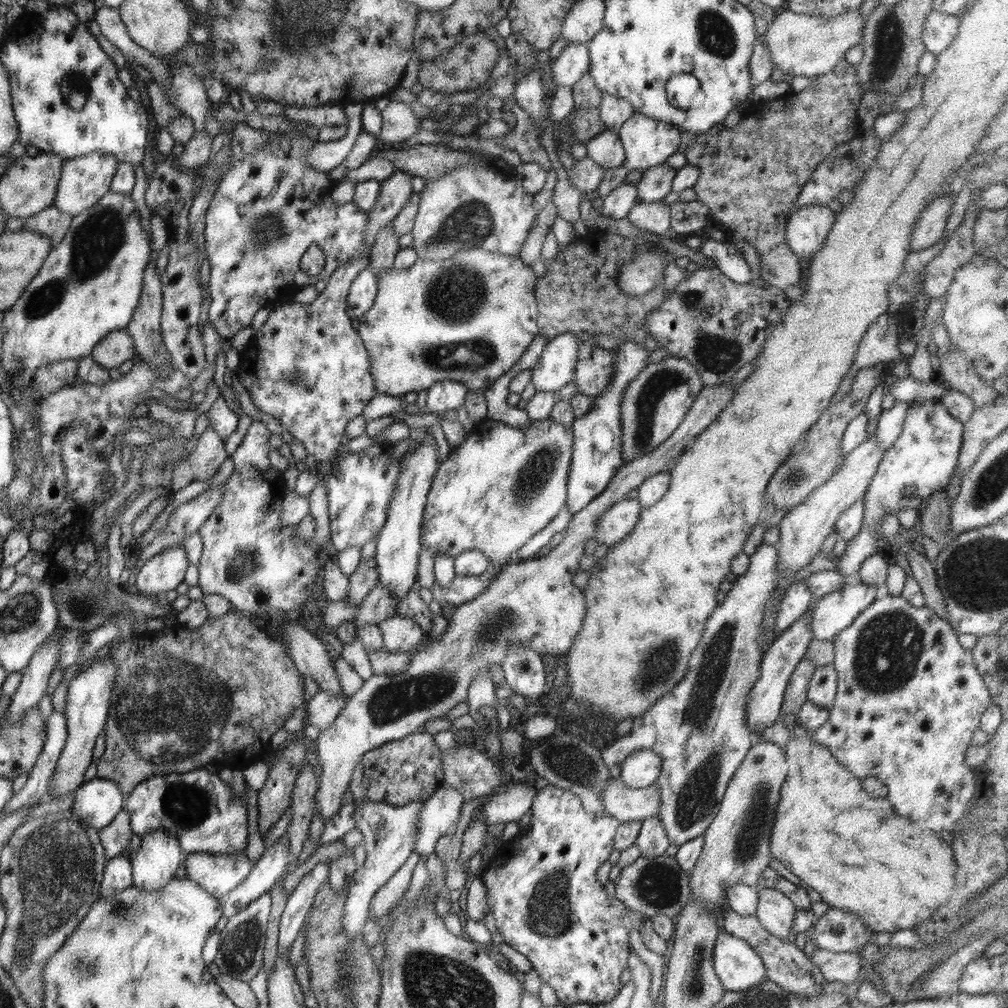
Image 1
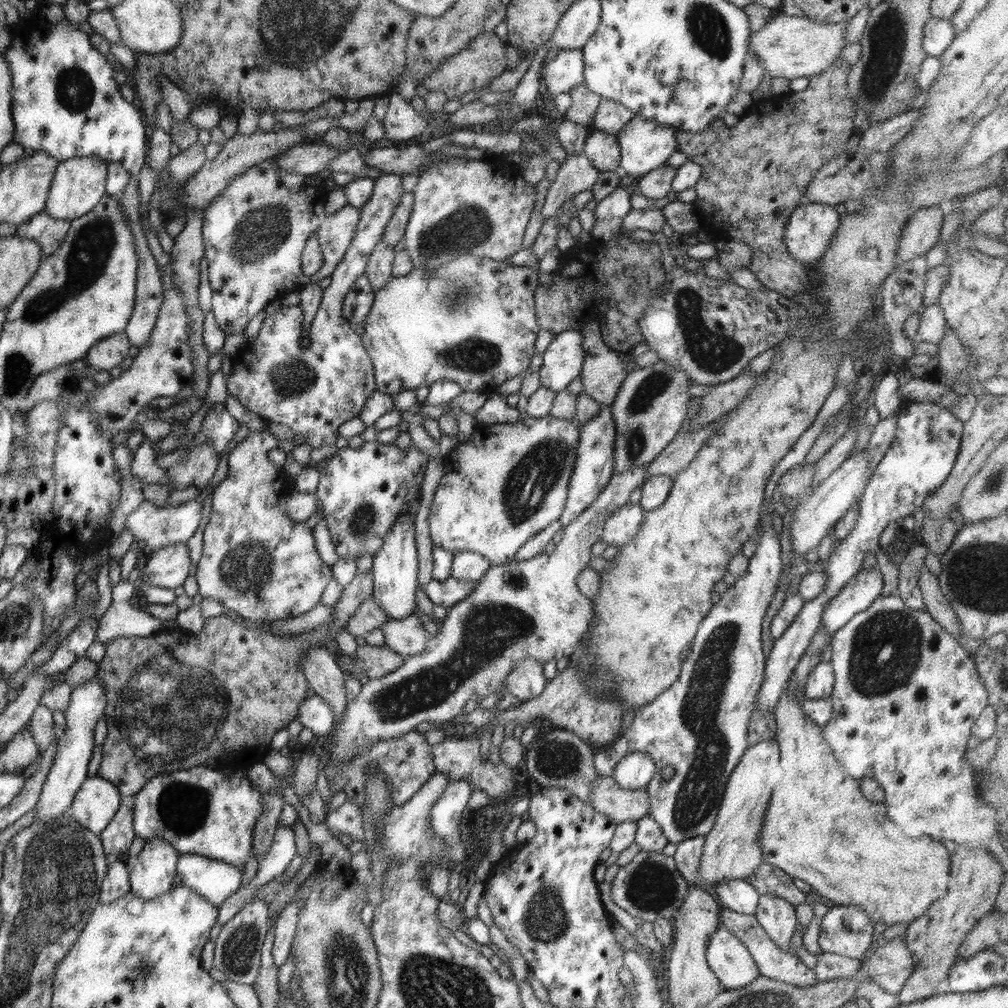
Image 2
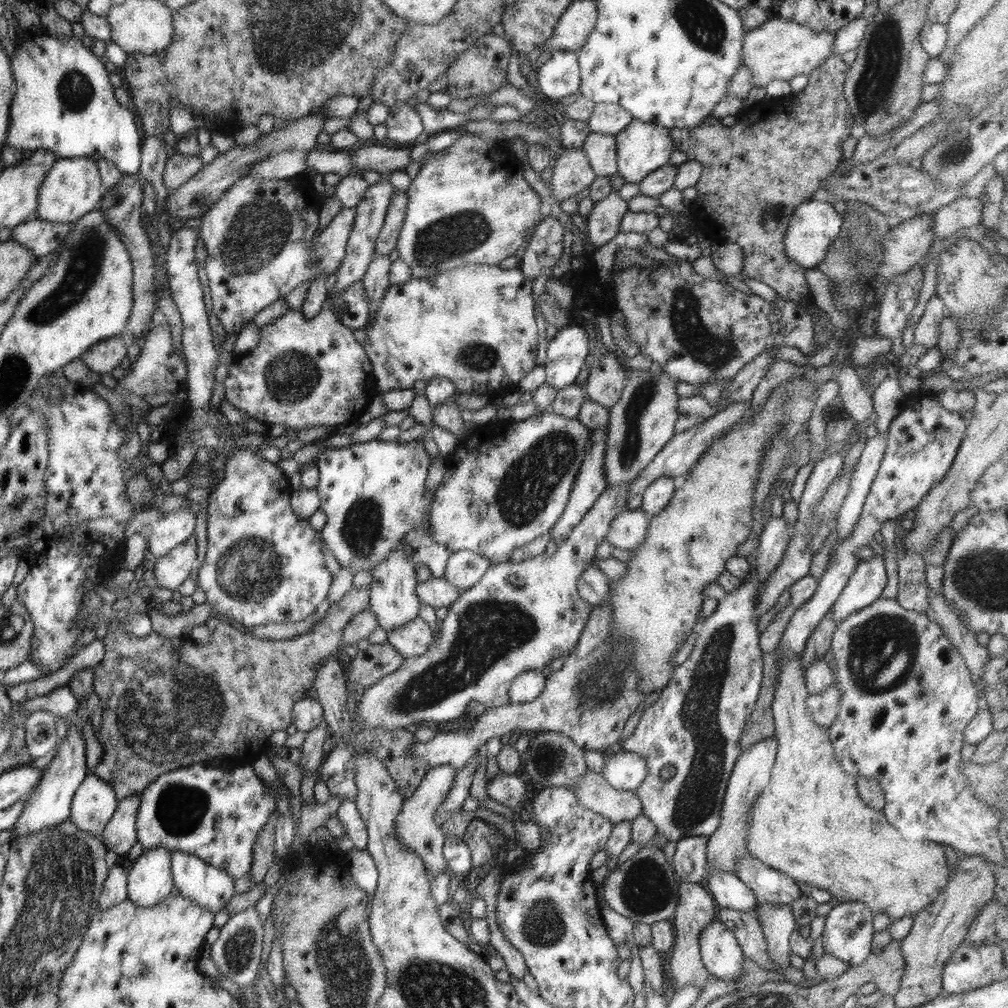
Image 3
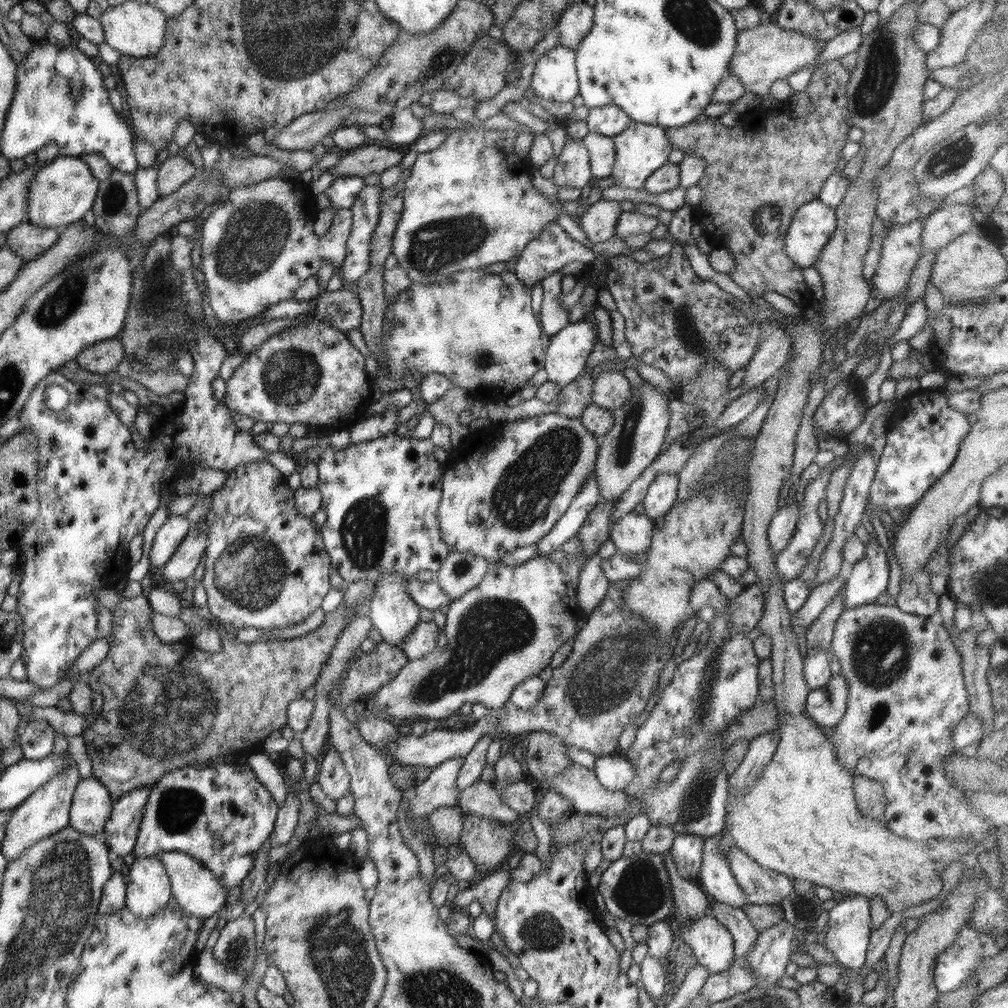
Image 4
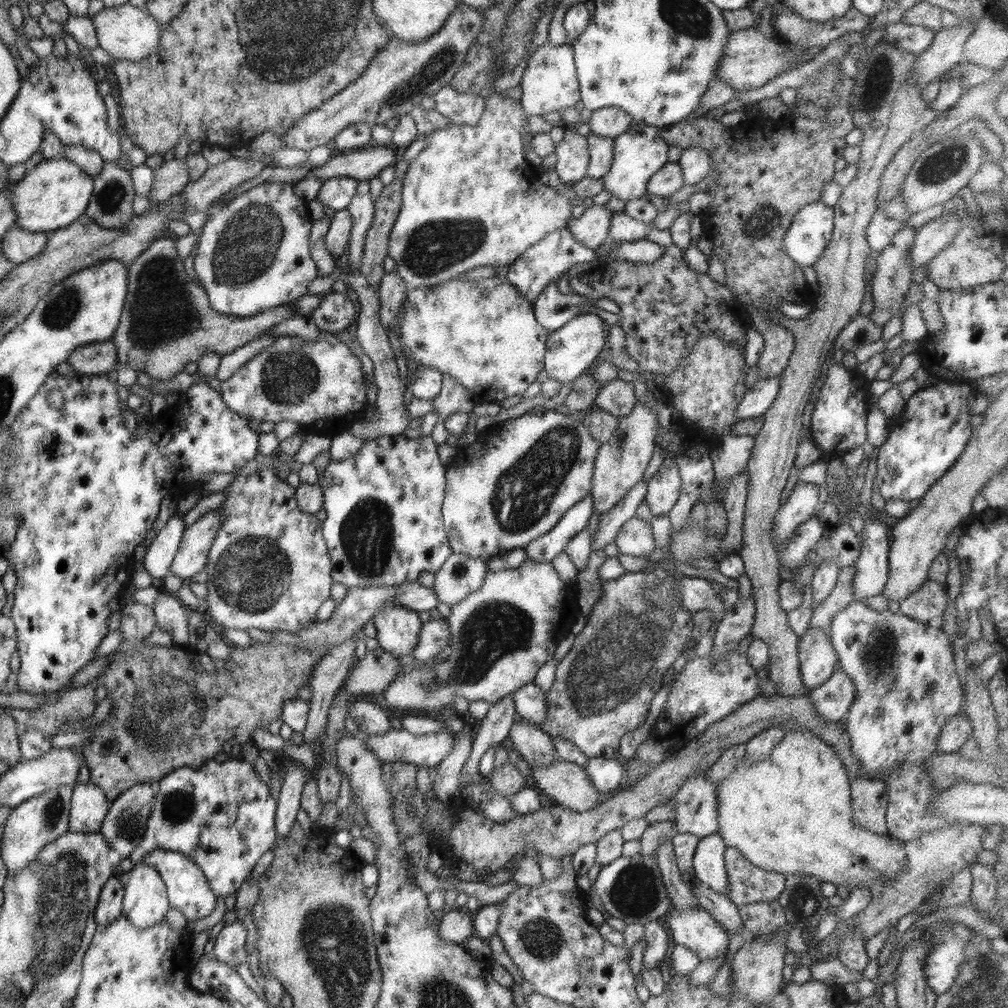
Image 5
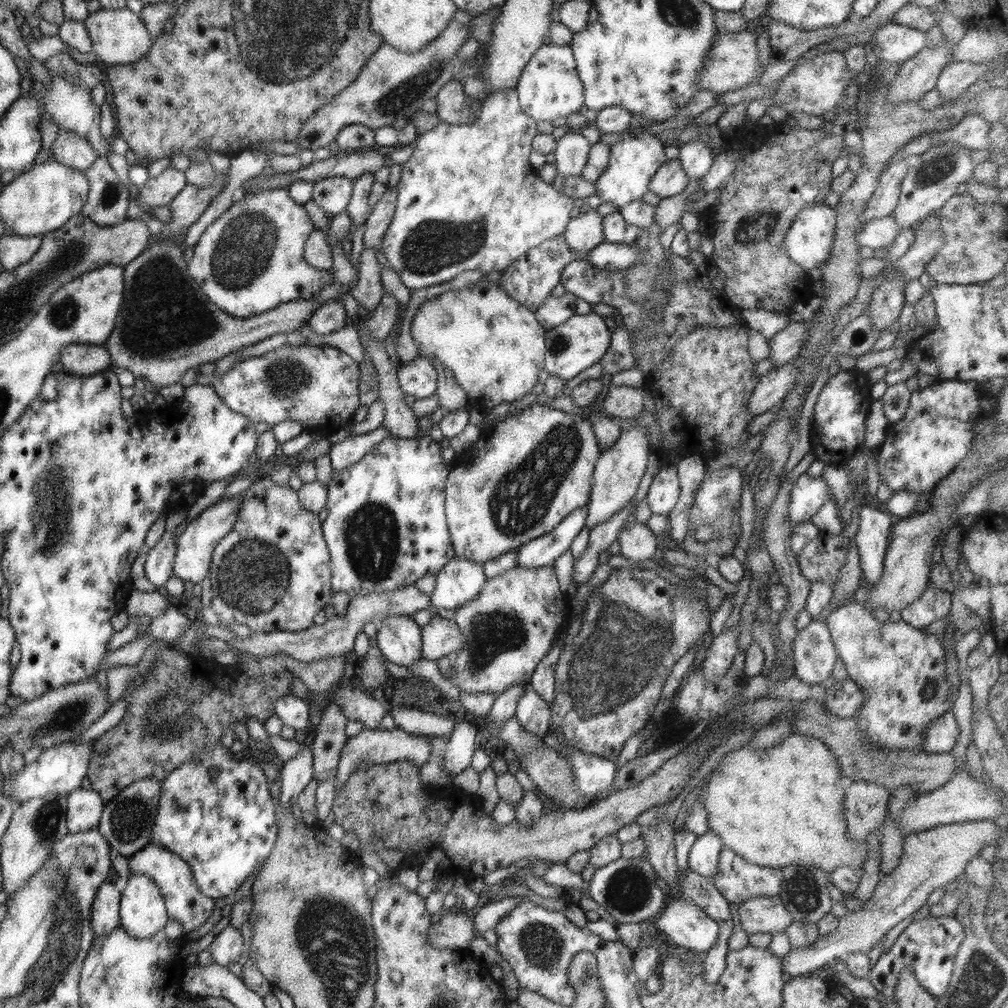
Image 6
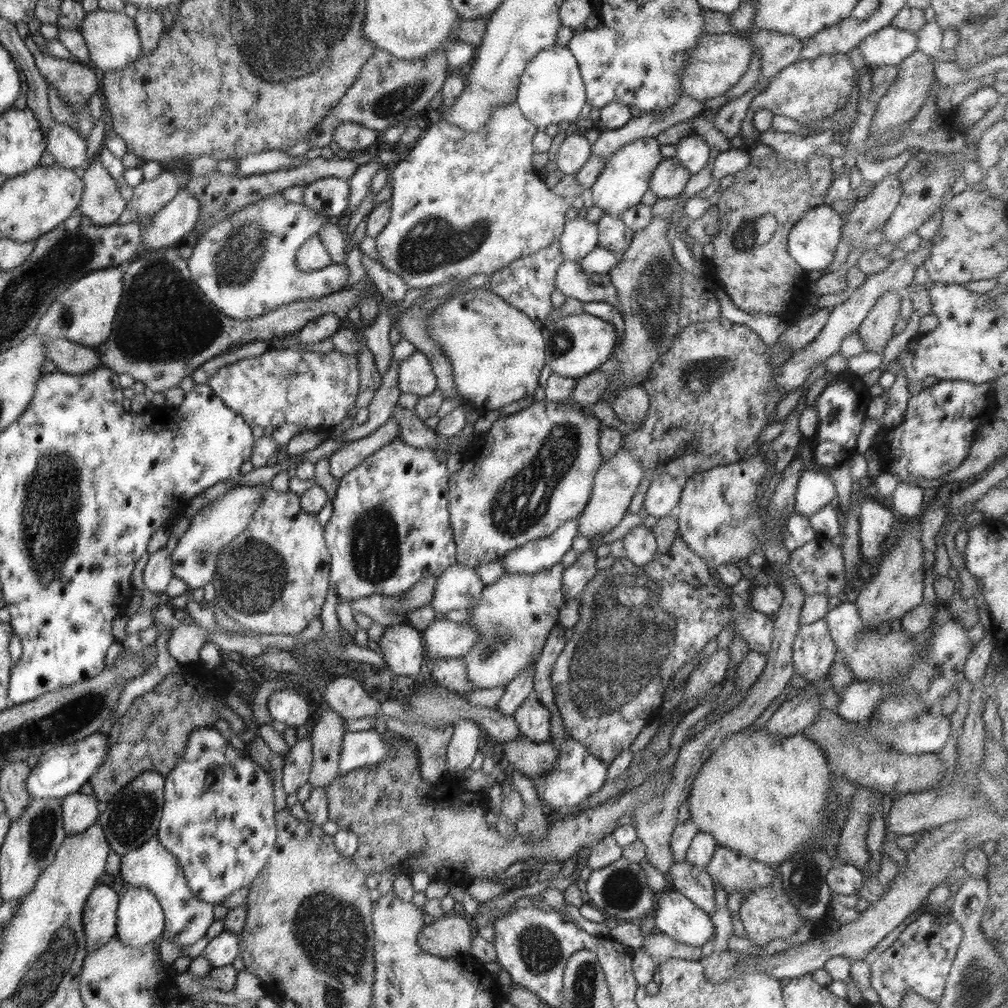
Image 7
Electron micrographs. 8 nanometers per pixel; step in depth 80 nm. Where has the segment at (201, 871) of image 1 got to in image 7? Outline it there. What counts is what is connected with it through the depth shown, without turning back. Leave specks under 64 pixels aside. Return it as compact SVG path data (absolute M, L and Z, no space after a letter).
M154 835L143 846L122 855L120 877L124 887L145 886L158 896L159 903L163 905L167 913L167 931L164 932L163 939L176 942L184 948L184 946L196 944L200 938L204 938L215 919L214 904L200 900L191 892L191 887L187 884L187 877L184 876L182 868L179 858L174 857L170 850Z

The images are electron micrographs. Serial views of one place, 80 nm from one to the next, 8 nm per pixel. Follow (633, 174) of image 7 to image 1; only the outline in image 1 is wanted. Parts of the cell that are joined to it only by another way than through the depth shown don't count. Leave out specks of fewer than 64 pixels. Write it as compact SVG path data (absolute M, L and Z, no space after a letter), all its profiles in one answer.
M635 112L624 124L616 131L618 138L622 141L625 150L623 162L626 170L642 170L666 164L668 156L677 152L681 141L681 130L672 123L654 120Z

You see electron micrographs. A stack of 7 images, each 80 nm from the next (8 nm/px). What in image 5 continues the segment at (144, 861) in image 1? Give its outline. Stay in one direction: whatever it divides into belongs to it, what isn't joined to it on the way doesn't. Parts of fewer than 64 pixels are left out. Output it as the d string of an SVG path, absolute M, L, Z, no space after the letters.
M140 862L134 865L128 876L123 896L123 915L140 929L162 923L170 904L166 896L167 885L156 866Z

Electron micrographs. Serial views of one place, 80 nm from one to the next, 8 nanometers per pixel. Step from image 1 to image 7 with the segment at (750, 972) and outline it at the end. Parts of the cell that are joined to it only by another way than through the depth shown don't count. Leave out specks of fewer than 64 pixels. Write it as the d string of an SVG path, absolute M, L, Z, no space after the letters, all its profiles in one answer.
M671 887L658 894L655 908L655 931L663 932L678 942L701 947L710 940L712 933L715 931L710 915Z

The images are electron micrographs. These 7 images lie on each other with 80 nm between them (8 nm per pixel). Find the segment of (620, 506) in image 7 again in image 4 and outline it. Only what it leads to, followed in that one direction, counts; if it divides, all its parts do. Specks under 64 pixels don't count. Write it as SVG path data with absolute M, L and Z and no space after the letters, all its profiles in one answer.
M640 379L636 387L632 387L631 395L628 402L624 406L614 410L615 421L610 432L600 439L598 456L595 462L595 479L597 486L600 486L601 500L610 500L611 498L619 498L620 495L634 482L639 476L650 466L657 456L661 454L666 445L666 431L669 421L669 410L666 397L657 388L652 387L648 382Z

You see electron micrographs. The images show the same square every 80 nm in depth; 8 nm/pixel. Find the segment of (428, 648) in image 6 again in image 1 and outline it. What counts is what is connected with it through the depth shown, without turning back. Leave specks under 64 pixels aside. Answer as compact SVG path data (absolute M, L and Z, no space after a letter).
M403 613L377 623L384 639L386 653L416 652L426 637L426 632Z

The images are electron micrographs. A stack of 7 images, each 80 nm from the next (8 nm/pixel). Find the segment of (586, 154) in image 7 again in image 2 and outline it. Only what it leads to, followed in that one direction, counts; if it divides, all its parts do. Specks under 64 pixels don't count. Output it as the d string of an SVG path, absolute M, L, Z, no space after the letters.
M583 152L568 155L559 163L556 179L548 189L541 212L545 220L555 216L567 198L592 188L598 176L600 171L594 168L592 161Z

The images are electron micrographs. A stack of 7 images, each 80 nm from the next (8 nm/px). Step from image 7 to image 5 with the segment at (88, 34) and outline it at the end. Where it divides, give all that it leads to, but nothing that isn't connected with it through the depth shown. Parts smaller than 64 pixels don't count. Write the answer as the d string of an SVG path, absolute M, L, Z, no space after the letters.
M127 2L122 6L101 10L91 18L91 21L96 28L97 46L106 50L113 61L130 60L138 62L146 57L155 57L159 49L159 41L162 39L162 26L147 9L141 10Z

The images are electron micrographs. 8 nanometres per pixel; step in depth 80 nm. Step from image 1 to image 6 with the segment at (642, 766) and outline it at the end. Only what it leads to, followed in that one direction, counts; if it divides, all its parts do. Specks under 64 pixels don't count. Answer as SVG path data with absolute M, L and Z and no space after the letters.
M568 745L568 749L568 761L572 765L578 791L586 797L585 803L595 801L597 796L604 794L612 786L618 770L616 763L600 756L584 754L576 746Z

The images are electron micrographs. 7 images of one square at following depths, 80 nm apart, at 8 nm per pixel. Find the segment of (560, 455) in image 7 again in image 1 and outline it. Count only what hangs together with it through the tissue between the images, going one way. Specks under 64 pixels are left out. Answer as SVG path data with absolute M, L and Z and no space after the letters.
M548 418L544 420L537 420L533 422L531 427L516 428L509 424L483 419L478 421L472 427L468 437L462 444L453 448L446 460L441 462L435 473L430 490L427 494L426 506L424 509L423 522L421 524L421 543L425 550L430 550L434 556L436 555L450 555L456 558L459 554L468 551L478 551L485 554L493 566L505 564L509 560L518 559L518 551L543 528L546 528L550 521L558 515L565 504L567 504L567 478L570 470L570 463L572 460L574 433L571 427L564 426L557 423L554 419Z

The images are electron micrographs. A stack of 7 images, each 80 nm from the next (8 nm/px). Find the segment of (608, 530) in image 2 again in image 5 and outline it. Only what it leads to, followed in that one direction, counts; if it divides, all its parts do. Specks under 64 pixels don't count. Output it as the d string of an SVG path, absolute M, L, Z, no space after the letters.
M633 517L622 526L616 535L615 543L620 554L644 558L658 547L653 537L650 522L640 520L638 517Z

